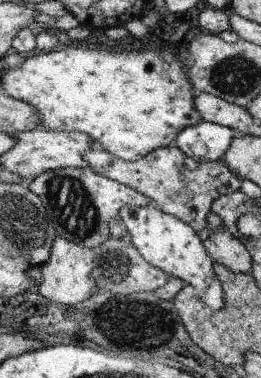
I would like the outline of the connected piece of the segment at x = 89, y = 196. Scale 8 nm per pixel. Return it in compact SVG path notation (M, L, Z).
M90 167L50 170L27 184L48 209L58 235L87 248L95 249L105 241L123 238L128 233L120 217L121 207L152 205L148 196L119 181L97 174Z

